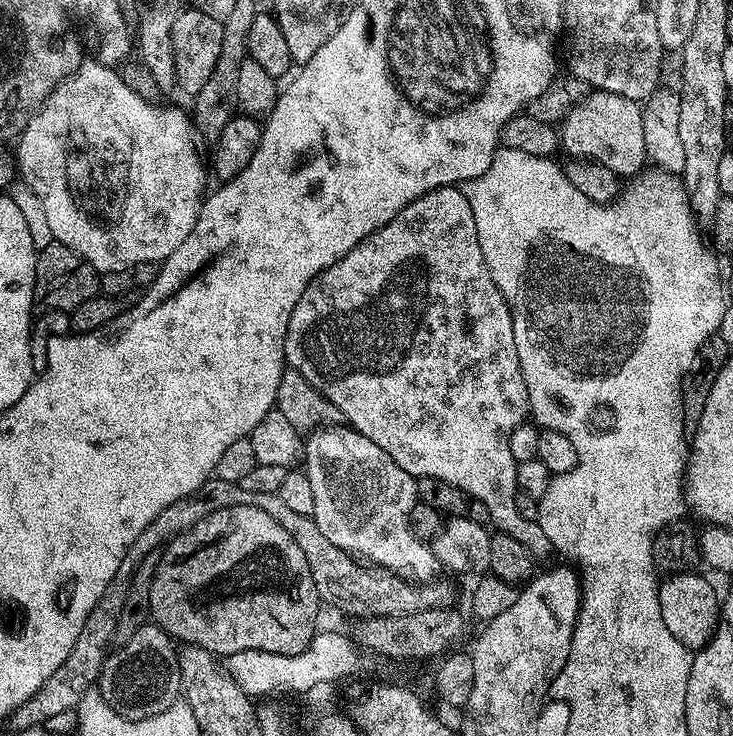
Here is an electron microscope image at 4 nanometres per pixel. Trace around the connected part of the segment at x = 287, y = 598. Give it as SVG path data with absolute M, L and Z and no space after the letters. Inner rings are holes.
M230 506L226 510L218 510L206 518L202 518L190 530L178 534L168 541L164 548L162 558L156 567L154 582L150 586L150 610L151 619L159 624L169 636L185 645L204 647L217 658L226 658L230 654L238 654L242 650L266 650L270 654L302 654L310 646L313 636L318 631L316 619L322 609L322 597L314 586L314 578L310 574L310 566L306 566L306 554L298 547L298 542L290 538L290 534L266 510L258 510L258 506Z

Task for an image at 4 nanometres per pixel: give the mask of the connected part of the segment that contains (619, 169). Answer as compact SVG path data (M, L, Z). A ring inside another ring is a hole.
M595 91L562 121L559 133L563 151L568 151L577 161L599 164L617 178L635 177L645 171L644 164L648 160L646 138L642 134L643 113L643 107L635 100Z

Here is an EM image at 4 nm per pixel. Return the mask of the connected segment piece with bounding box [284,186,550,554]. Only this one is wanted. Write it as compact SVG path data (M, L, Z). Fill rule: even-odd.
M459 187L430 190L410 206L406 206L386 226L382 226L374 234L370 234L346 258L334 262L322 274L318 274L306 286L302 298L298 298L298 306L294 306L294 314L290 314L290 326L286 330L284 343L284 363L291 371L297 372L314 388L342 410L345 421L356 431L361 432L374 446L382 446L402 470L412 476L433 476L442 478L442 482L450 482L450 486L458 486L472 499L486 502L486 510L490 510L490 521L495 531L510 534L522 542L534 554L549 551L550 545L546 534L542 534L542 526L530 518L522 518L516 505L516 459L510 454L510 434L518 425L525 423L528 411L528 391L522 378L522 366L518 362L518 346L514 346L514 322L510 314L510 306L506 298L494 286L494 278L490 278L490 270L482 258L482 245L478 243L478 226L474 226L474 214L470 210L470 202L466 202L466 194Z

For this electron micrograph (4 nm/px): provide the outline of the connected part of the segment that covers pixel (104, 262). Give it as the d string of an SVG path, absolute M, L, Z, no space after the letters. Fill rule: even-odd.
M88 58L81 62L74 74L70 74L55 88L50 98L46 98L46 102L34 114L34 118L30 118L30 122L18 137L14 155L19 175L22 180L24 176L23 183L36 195L38 202L42 202L42 210L46 213L46 223L52 231L53 241L74 250L74 254L81 256L91 268L96 269L97 273L126 270L133 264L163 262L167 256L174 254L174 250L178 250L178 246L182 246L186 234L194 230L194 222L198 218L201 203L206 195L204 168L194 144L196 140L189 113L168 110L164 107L138 98L138 94L134 94L134 90L130 90L130 86L122 82L116 68L108 68L105 64Z

